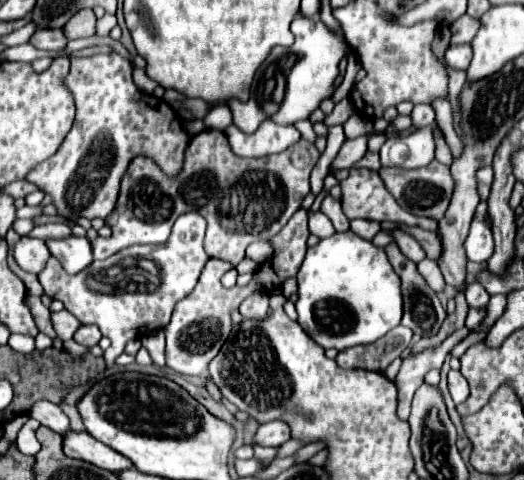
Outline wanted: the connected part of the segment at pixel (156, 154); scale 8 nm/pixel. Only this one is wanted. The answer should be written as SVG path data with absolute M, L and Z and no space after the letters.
M112 50L110 54L96 54L90 58L74 58L72 70L66 78L66 86L70 88L76 100L76 124L72 126L70 136L64 138L58 152L50 156L50 160L38 164L26 176L28 182L40 186L42 192L52 196L56 208L60 210L60 216L66 216L72 222L76 222L80 216L86 216L90 220L106 218L114 210L122 174L138 154L152 158L166 172L166 176L174 176L178 174L178 170L182 170L184 150L190 138L182 130L176 112L170 108L166 100L160 100L152 94L144 94L134 86L132 64L116 50Z

